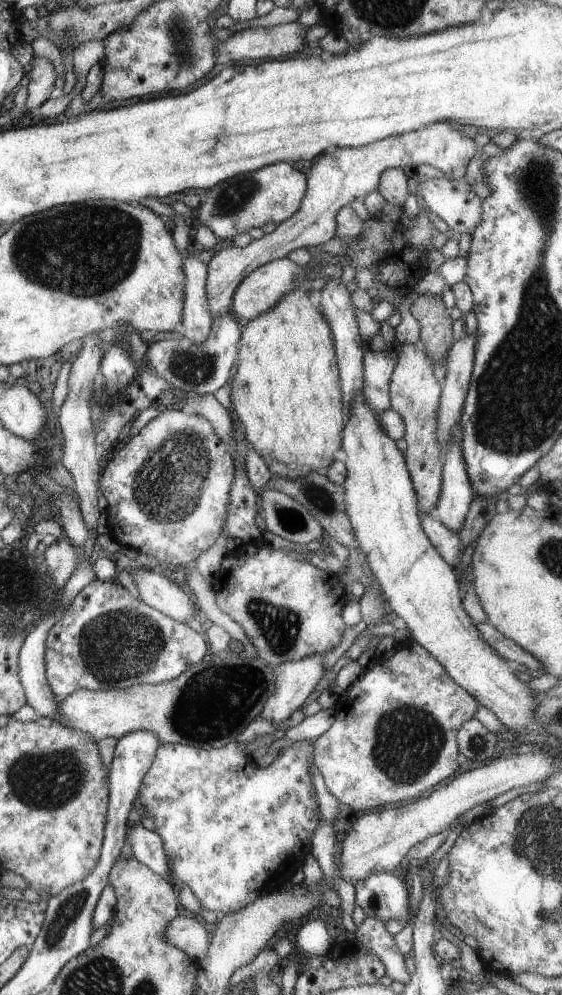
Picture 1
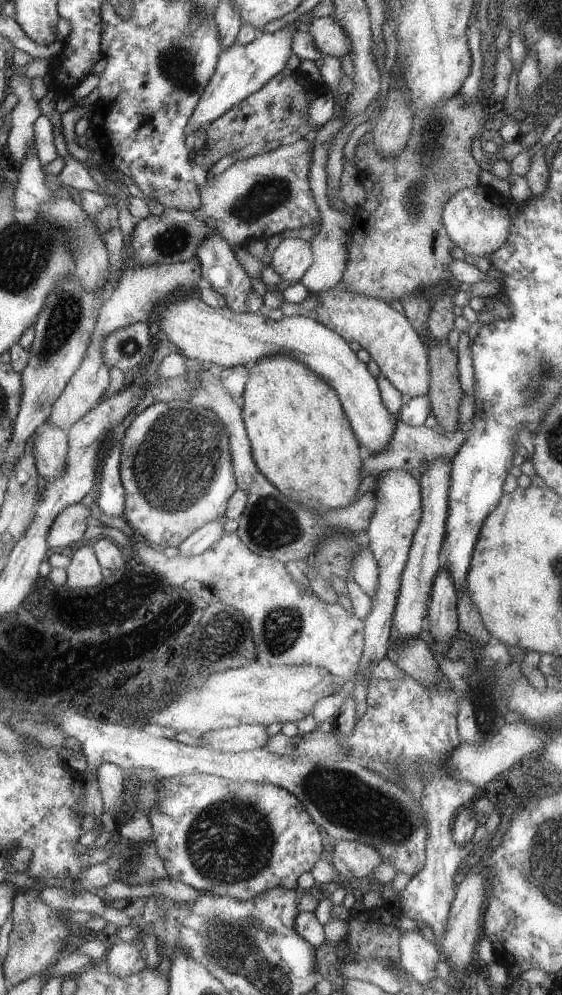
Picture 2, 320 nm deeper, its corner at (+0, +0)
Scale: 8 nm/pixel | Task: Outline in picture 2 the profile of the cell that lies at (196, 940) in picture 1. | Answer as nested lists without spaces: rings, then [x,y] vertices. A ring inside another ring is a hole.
[[[119,938],[113,939],[113,947],[108,952],[106,956],[106,968],[107,971],[115,977],[127,977],[130,974],[134,974],[140,971],[143,971],[146,967],[146,950],[139,952],[136,947],[136,941],[140,938],[134,939],[131,943],[127,943]]]

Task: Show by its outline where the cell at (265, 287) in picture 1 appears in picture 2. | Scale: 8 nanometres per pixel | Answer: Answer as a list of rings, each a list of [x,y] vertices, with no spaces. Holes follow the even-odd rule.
[[[290,237],[283,239],[270,257],[270,267],[283,278],[282,285],[301,280],[312,266],[315,256],[310,241]]]

